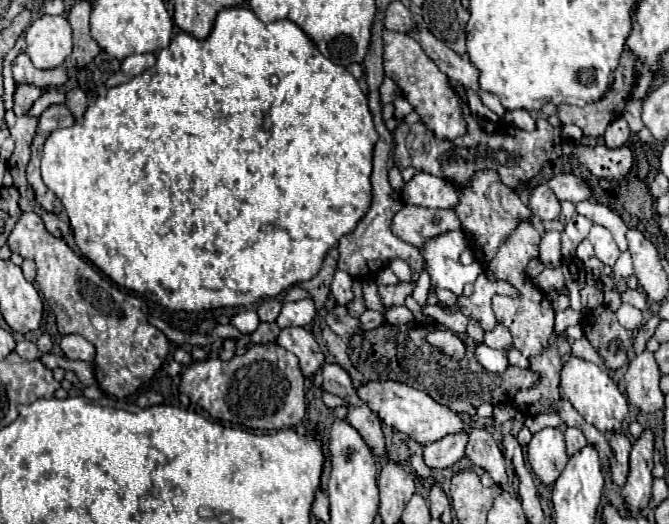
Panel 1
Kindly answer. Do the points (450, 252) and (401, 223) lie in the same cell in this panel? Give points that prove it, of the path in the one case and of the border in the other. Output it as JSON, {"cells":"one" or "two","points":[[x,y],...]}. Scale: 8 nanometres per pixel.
{"cells":"two","points":[[419,249],[422,248],[422,246],[428,240],[430,240],[431,237],[439,236],[439,233],[449,232],[455,229],[462,229]]}

